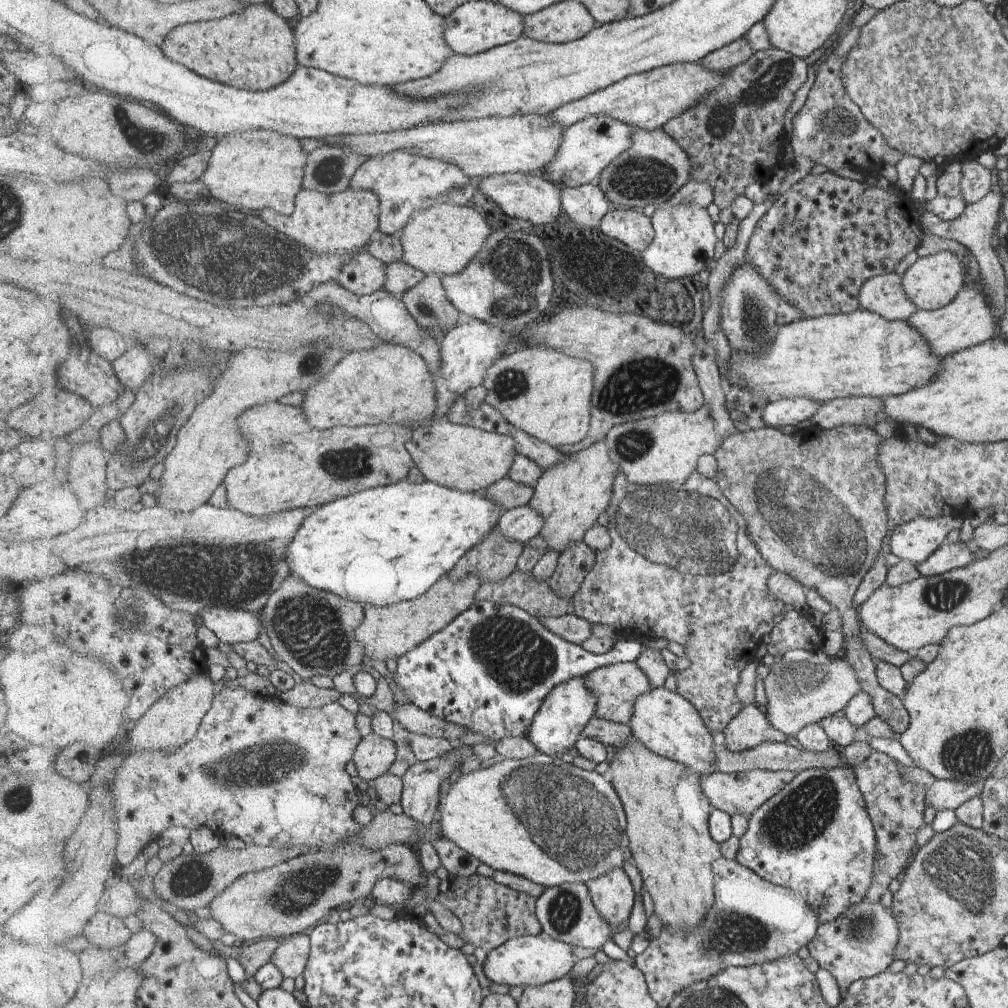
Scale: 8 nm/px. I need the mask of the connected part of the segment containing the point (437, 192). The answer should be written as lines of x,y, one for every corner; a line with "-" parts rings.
399,150
399,152
367,159
365,164
357,169
350,186
354,190
371,190
379,196
382,211
378,230
383,235
393,236
401,234
415,212
445,202
459,205
474,202
475,190
479,190
477,183
455,164
433,160
433,158
423,158
405,150

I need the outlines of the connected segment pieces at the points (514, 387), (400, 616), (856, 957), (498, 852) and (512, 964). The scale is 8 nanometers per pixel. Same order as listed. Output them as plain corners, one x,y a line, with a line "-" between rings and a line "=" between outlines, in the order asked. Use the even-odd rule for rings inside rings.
545,345
527,346
497,360
487,372
483,386
487,388
487,404
499,410
507,422
551,446
567,446
585,440
590,433
595,377
596,368
589,360
567,356
=
445,576
434,588
431,588
424,596
411,601
391,604
387,607
379,607
371,604
364,606
367,618
358,627
356,637
365,650
365,657
385,662
387,659
398,660
429,640
431,636
446,628
455,618
472,608
476,603
476,597
484,580
479,576
469,576
463,582
454,582
451,576
=
868,899
853,904
838,920
821,923
818,936
808,945
811,957
820,968
829,970
839,984
842,995
851,984
886,972
891,964
893,948
898,944
898,926
880,902
=
530,755
527,759
502,759
488,768
479,768
475,772
462,774
439,804
441,832
443,837
451,842
455,842
459,848
463,848
467,854
475,856
479,862
491,867
494,871
509,872
523,876
536,884
541,884
545,888
563,885
564,883
587,883
609,874
615,868
623,868
625,864
633,864
631,856
631,838
627,836
627,808
623,806
623,800
618,796
614,785
609,780
605,780
599,772
581,770
562,762
558,758
547,755
=
546,933
514,937
486,956
483,973
496,984
510,986
544,986
549,982
568,976
578,961
573,954
573,946
567,942
552,938

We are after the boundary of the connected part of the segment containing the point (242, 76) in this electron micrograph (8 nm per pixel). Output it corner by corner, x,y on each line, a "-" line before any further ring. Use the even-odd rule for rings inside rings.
265,4
250,5
248,8
245,8
243,12
237,12
237,14
227,16
226,18
200,21
178,26
167,34
165,40
160,44
160,48
163,50
163,54
170,57
171,60
185,64
187,68
193,70
193,72
201,74
201,76
209,78
209,80
215,80
215,82
235,86
237,88
245,88
245,90
271,90
271,88
275,88
275,86
279,86
279,84
287,82
287,80
289,80
291,76
295,74
295,71
297,71
298,67
300,66
298,61
297,45
295,44
295,34
293,34
291,24
289,24
285,18
282,18
277,12
275,12
273,7

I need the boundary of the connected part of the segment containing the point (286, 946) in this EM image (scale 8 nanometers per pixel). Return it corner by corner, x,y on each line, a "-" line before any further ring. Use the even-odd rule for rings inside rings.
307,933
285,938
275,950
271,962
283,972
284,978
299,978
306,972
311,955
311,938

